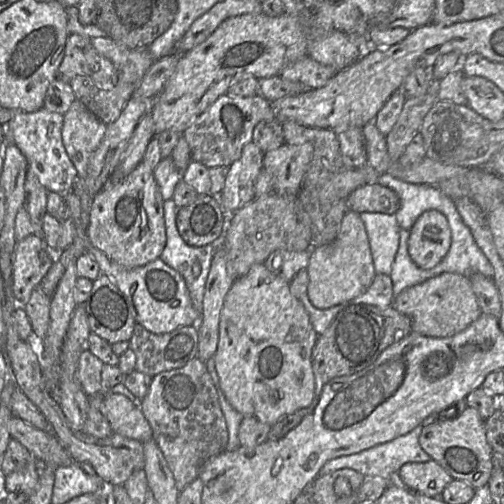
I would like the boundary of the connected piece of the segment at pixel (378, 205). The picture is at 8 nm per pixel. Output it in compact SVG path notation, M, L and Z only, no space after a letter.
M377 182L368 183L358 187L346 198L348 211L377 212L392 215L399 210L398 195Z

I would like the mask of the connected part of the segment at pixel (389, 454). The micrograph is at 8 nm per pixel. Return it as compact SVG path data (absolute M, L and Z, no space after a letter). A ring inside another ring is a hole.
M420 424L407 434L391 441L359 453L329 460L320 469L318 476L348 468L356 470L364 476L381 476L393 479L404 464L431 460L431 457L419 444L422 428Z

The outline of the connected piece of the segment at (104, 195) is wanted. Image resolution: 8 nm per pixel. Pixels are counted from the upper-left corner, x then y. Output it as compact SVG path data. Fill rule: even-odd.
M140 163L123 180L108 180L96 194L87 229L84 229L79 218L79 221L76 221L73 242L63 251L54 254L52 266L38 286L47 296L53 296L68 264L86 253L89 244L102 251L111 261L128 269L146 265L160 258L166 243L164 200L152 170Z

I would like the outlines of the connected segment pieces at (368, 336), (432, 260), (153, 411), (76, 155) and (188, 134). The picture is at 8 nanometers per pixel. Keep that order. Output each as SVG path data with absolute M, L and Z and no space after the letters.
M366 304L345 306L333 319L329 327L318 336L312 350L312 370L314 374L314 396L309 407L281 417L271 426L267 440L277 441L295 428L310 414L318 403L323 386L333 378L348 376L370 365L383 350L405 338L412 332L410 319L395 308L379 308Z
M437 210L422 213L409 230L408 254L421 269L437 265L448 252L450 244L447 219Z
M198 357L181 368L152 377L148 393L138 404L152 428L153 439L165 457L179 492L198 478L201 467L210 458L226 450L226 421L206 364Z
M76 99L63 115L62 142L78 180L85 178L89 159L102 141L106 129L107 125Z
M259 94L252 96L219 96L182 133L190 148L191 160L207 168L229 167L240 158L244 145L253 140L253 130L261 121L279 120L271 103Z

